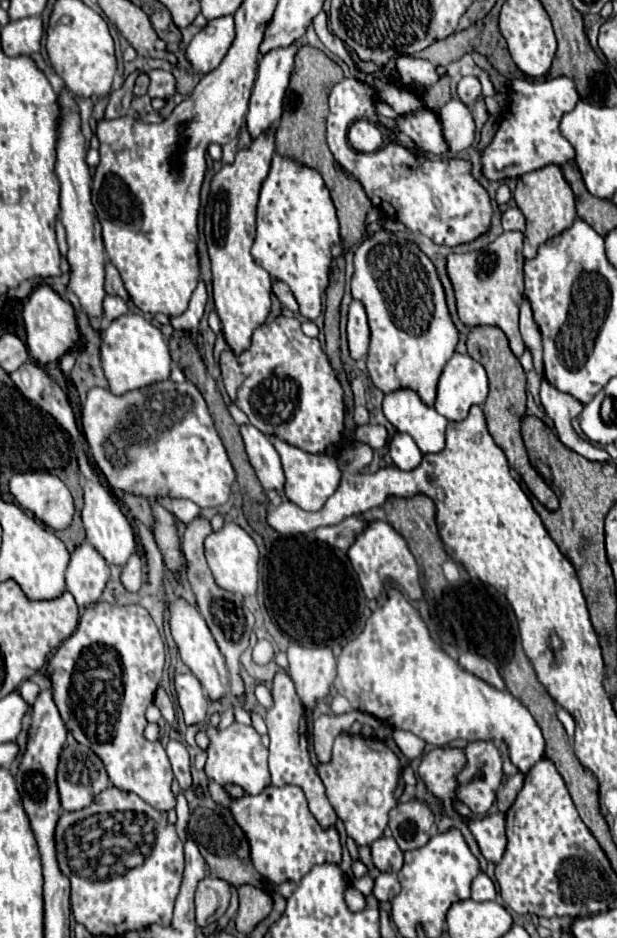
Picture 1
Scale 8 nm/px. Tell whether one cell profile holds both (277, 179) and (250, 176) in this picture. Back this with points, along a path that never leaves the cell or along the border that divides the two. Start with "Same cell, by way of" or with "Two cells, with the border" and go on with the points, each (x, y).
Two cells, with the border (254, 257), (252, 256), (251, 249), (257, 232), (259, 195), (262, 184), (268, 177), (271, 161), (275, 153)

